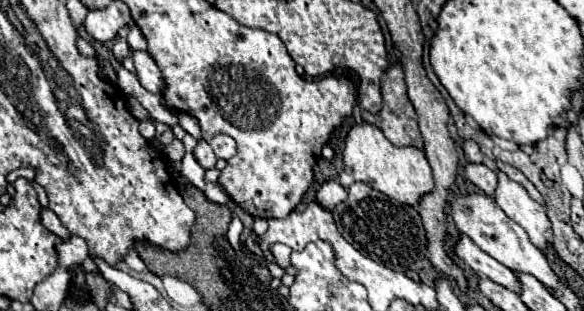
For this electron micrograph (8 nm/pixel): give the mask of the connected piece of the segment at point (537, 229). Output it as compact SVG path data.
M495 170L495 172L499 176L499 184L495 190L497 206L529 234L531 242L539 250L545 250L549 246L547 232L551 230L551 222L545 214L545 208L541 204L537 204L525 192L523 186L509 180L501 170Z

